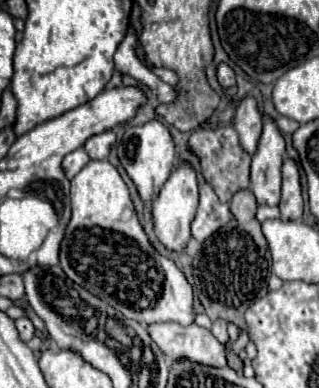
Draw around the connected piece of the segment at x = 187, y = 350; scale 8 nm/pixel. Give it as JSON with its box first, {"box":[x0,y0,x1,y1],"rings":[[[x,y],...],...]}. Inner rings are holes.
{"box":[146,322,226,366],"rings":[[[166,322],[148,326],[146,330],[172,362],[178,362],[178,358],[186,358],[202,366],[226,366],[224,346],[210,334],[210,330],[200,328],[198,324],[180,326],[174,322]]]}

